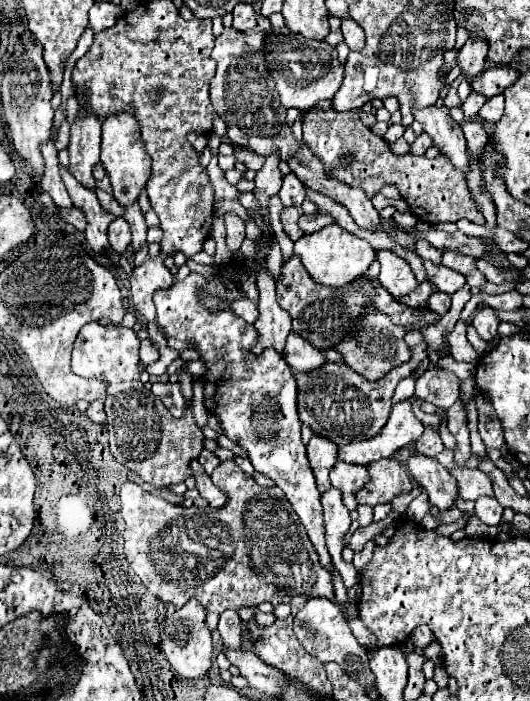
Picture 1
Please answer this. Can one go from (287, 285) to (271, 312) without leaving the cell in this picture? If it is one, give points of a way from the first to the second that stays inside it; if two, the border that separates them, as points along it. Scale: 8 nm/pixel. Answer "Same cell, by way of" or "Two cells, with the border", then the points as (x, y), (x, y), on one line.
Two cells, with the border (275, 282), (278, 304), (292, 317), (292, 333)

